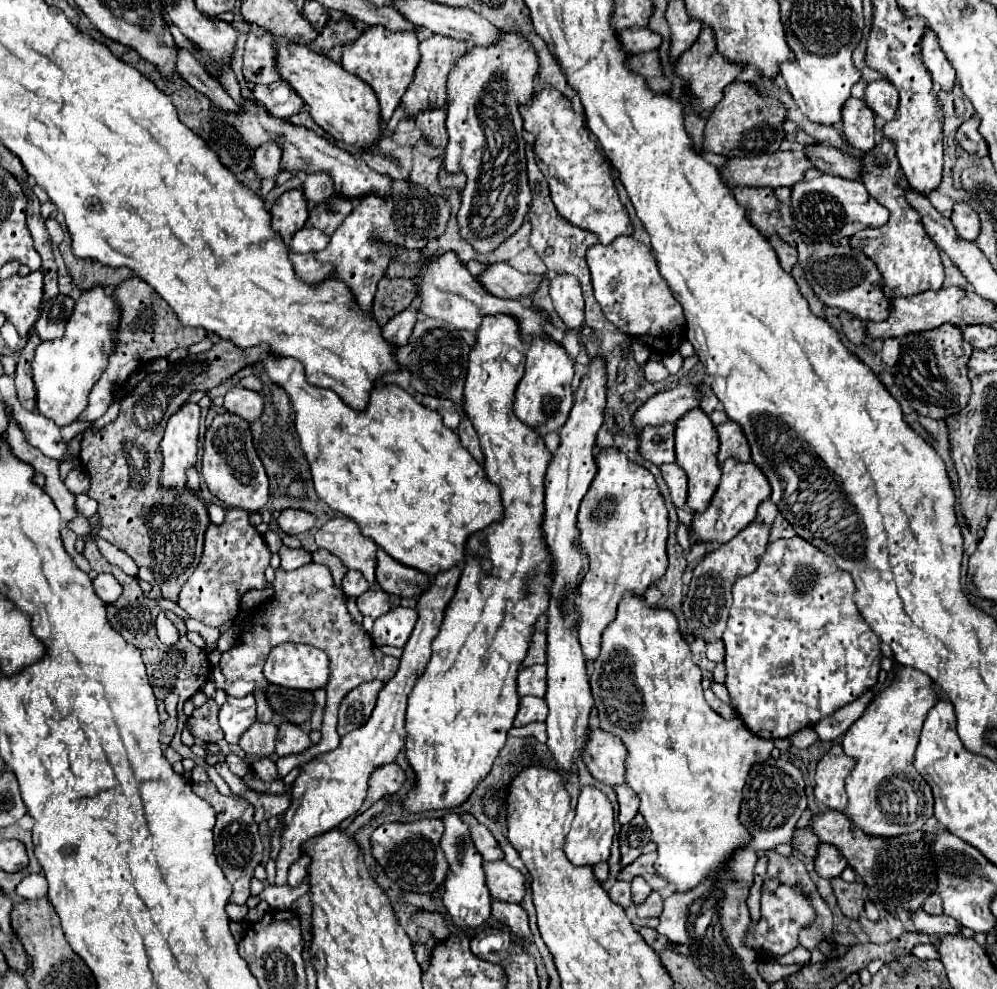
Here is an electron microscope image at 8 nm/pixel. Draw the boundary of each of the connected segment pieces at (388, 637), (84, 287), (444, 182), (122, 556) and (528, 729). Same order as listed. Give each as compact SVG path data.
M394 607L374 621L374 629L370 635L376 645L392 645L402 649L416 625L416 619L416 609Z
M64 249L64 259L68 261L68 269L70 269L70 277L72 281L80 287L80 291L88 291L96 285L110 285L110 287L118 287L122 281L132 277L132 271L128 267L120 267L120 269L112 269L112 267L104 267L92 259L78 259L72 255L72 251Z
M444 169L438 173L438 181L440 181L440 187L444 191L448 189L456 189L456 191L462 191L464 185L466 185L466 175L464 173L458 173L458 175L450 175L446 173Z
M94 537L94 543L98 545L98 549L100 549L100 553L110 561L110 563L114 563L114 565L118 565L124 573L128 573L128 575L132 575L132 577L136 577L136 573L138 573L138 567L136 567L136 563L126 555L126 553L122 553L120 549L116 549L116 547L112 547L108 541L104 541L102 537Z
M533 722L524 727L512 727L508 732L513 737L533 737L540 743L545 743L547 740L545 722Z

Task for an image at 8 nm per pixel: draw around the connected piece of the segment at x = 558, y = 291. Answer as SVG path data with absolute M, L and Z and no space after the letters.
M556 275L550 281L550 297L556 313L570 331L582 331L584 327L584 297L576 277Z

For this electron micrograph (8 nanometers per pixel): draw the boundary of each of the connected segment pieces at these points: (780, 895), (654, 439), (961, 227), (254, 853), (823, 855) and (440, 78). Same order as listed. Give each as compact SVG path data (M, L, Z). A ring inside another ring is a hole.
M780 885L776 893L762 893L762 921L756 927L748 927L746 945L750 945L754 951L766 949L774 955L786 955L798 945L798 931L814 921L814 909L810 907L808 899L788 885Z
M674 425L646 427L640 435L638 453L658 467L664 463L674 463Z
M956 203L952 209L950 221L956 233L966 241L976 241L976 237L980 235L980 219L978 219L978 213L970 205Z
M198 765L192 769L192 791L198 797L206 799L218 813L218 819L214 825L218 865L222 867L226 879L232 883L232 889L234 889L230 903L244 905L246 899L250 897L250 879L254 877L254 869L262 861L262 843L258 835L258 825L254 823L254 807L246 799L232 799L232 797L220 795L216 785L208 779L204 767L198 767Z
M820 843L820 849L816 853L816 873L820 877L824 877L824 879L838 877L846 865L848 865L846 857L834 845Z
M432 35L428 39L424 39L420 43L420 63L416 67L414 73L414 81L408 87L408 91L402 97L402 109L404 109L404 117L416 117L422 111L434 109L434 107L446 107L446 77L452 71L452 65L456 65L456 61L460 57L464 57L464 53L468 53L468 45L464 41L456 41L450 37L440 37L440 35Z

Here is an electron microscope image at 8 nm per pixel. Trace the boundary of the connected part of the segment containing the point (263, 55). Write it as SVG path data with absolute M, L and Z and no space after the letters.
M252 29L244 51L244 79L250 83L274 83L280 79L274 67L274 37L266 29Z

